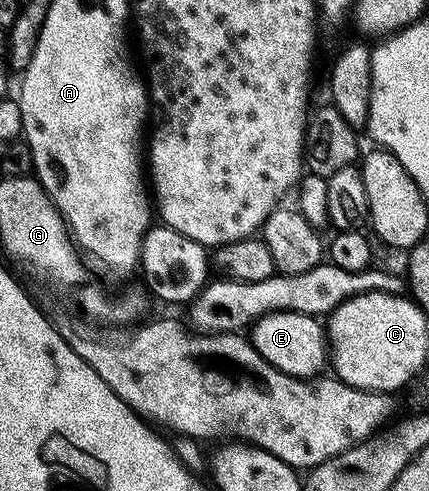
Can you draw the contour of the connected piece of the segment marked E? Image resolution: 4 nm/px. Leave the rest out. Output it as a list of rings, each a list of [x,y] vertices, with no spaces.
[[[269,312],[253,321],[251,341],[262,358],[283,374],[313,378],[321,372],[320,368],[327,364],[327,332],[316,316],[298,312]]]

